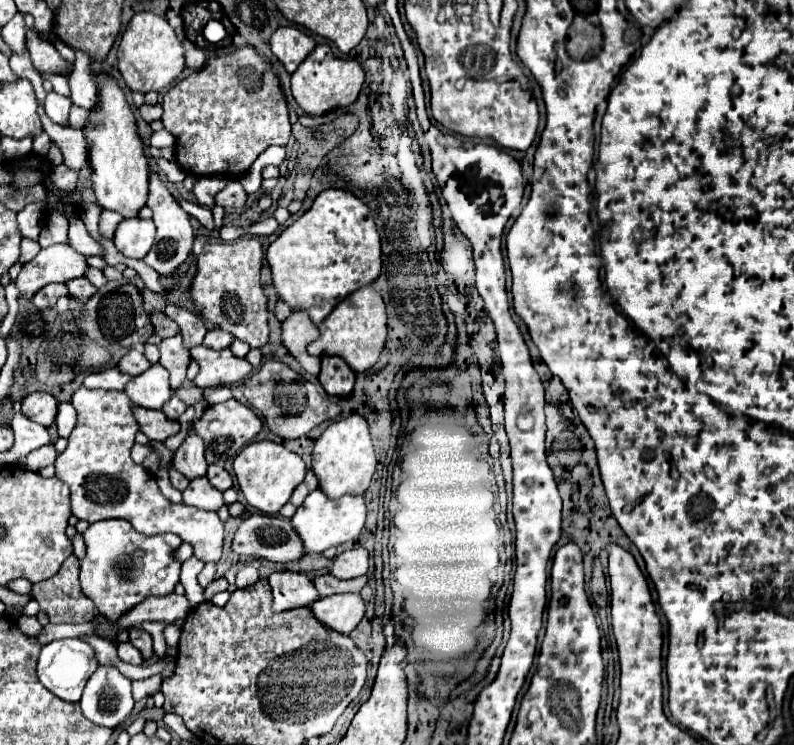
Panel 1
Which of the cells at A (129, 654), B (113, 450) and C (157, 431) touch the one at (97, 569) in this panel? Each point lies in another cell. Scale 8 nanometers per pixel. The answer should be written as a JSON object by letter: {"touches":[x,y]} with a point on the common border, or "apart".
{"A":"apart","B":{"touches":[137,530]},"C":"apart"}

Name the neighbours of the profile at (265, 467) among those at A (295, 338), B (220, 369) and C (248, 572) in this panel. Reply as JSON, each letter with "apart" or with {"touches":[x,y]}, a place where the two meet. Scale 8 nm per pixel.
{"A":"apart","B":"apart","C":"apart"}

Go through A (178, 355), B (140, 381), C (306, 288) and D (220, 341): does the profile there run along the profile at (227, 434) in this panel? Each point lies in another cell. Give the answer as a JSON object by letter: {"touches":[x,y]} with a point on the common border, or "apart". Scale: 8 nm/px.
{"A":"apart","B":"apart","C":"apart","D":"apart"}

